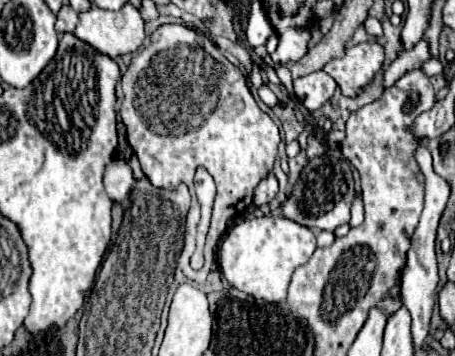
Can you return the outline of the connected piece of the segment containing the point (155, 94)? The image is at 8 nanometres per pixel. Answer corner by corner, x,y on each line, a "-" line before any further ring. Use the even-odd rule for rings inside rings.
179,23
161,25
151,33
151,43
133,57
121,77
121,87
125,99
119,113
127,127
127,141
139,157
147,179
155,187
169,190
176,189
179,181
185,181
191,191
193,201
185,221
185,247
177,267
187,279
203,283
211,267
215,267
215,249
227,231
227,223
253,203
257,183
273,171
279,129
257,107
247,75
229,63
211,39
-
197,165
203,165
217,185
205,265
199,271
189,265
189,251
195,247
199,223
199,201
193,187

